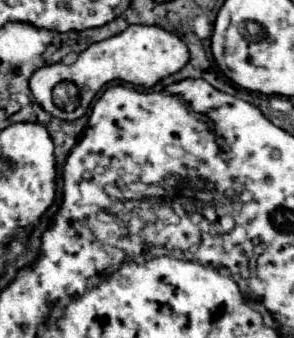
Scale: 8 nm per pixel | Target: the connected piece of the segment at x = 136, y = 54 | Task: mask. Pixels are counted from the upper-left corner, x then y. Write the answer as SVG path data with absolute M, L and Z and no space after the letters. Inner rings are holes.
M131 24L127 30L123 30L123 32L119 32L117 36L111 36L111 38L107 38L107 40L101 40L101 42L95 42L95 44L91 44L87 50L83 50L81 54L79 54L79 58L71 64L71 66L67 66L67 64L61 64L61 62L57 62L57 64L51 64L51 66L43 66L43 68L39 68L39 70L35 70L33 72L33 76L31 76L31 80L29 80L29 88L31 88L31 94L33 94L33 98L35 98L35 102L45 110L45 112L49 112L51 116L55 116L55 118L59 118L59 120L77 120L77 118L81 118L85 112L87 112L87 108L89 108L89 104L93 102L93 98L95 98L95 94L107 84L107 82L111 82L111 80L123 80L123 82L131 82L131 84L135 84L135 86L145 86L145 88L151 88L157 80L161 80L161 78L165 78L165 76L169 76L169 74L175 74L175 72L179 72L185 64L187 64L187 60L189 60L189 52L187 52L187 46L183 44L183 40L179 38L179 36L175 36L175 34L171 34L171 32L167 32L167 30L163 30L163 28L159 28L159 26L145 26L145 24ZM63 84L63 92L59 92L59 94L53 94L53 88L55 86L61 86Z

